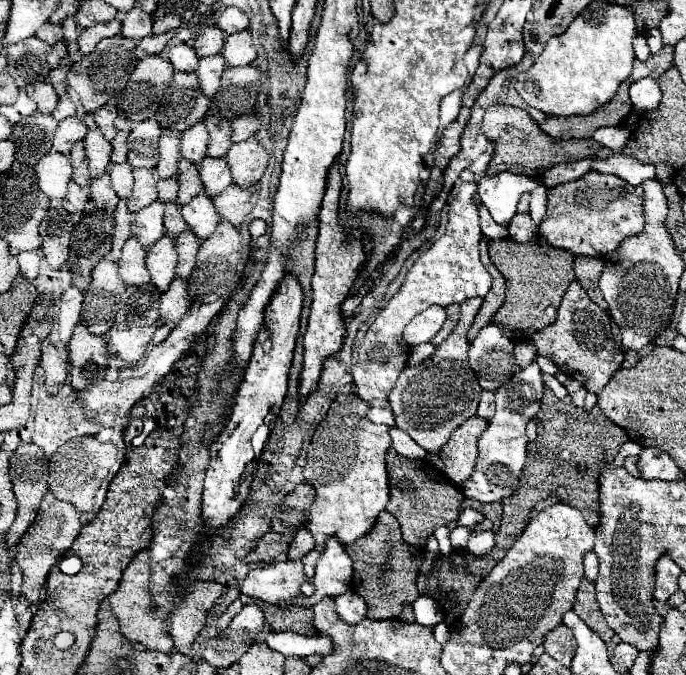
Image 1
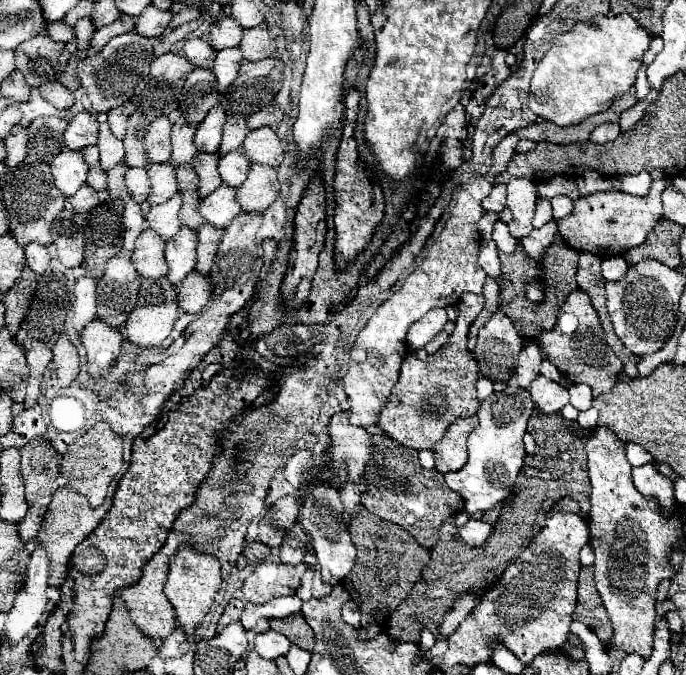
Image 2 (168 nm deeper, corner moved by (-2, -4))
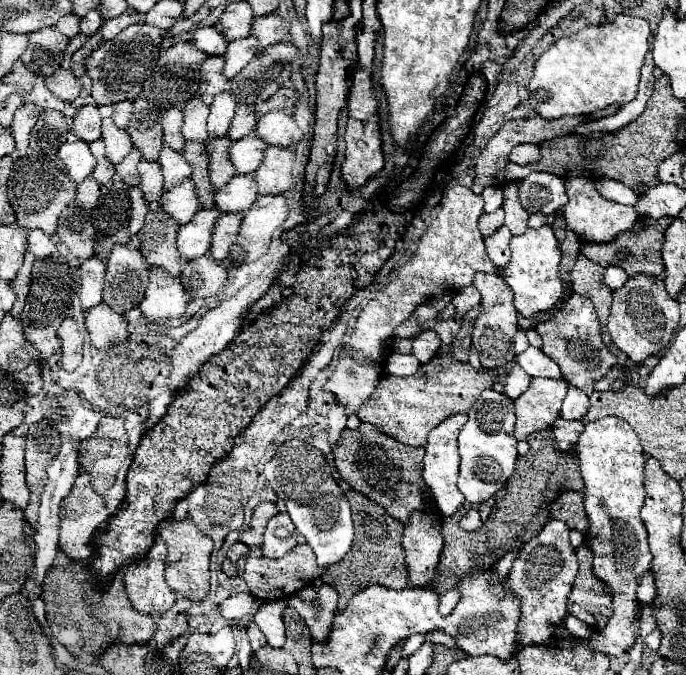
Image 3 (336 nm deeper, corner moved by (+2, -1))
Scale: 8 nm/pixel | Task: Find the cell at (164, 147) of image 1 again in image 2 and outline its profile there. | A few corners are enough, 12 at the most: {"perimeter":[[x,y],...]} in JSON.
{"perimeter":[[177,118],[171,128],[171,164],[189,164],[197,154],[197,126]]}

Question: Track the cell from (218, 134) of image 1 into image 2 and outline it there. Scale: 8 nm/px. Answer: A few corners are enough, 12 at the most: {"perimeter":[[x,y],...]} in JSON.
{"perimeter":[[231,116],[223,128],[219,154],[237,150],[249,134],[243,116]]}

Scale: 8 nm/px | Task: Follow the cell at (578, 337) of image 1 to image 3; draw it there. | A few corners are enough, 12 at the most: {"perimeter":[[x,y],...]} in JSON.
{"perimeter":[[571,293],[535,325],[563,379],[593,393],[617,363],[593,303]]}

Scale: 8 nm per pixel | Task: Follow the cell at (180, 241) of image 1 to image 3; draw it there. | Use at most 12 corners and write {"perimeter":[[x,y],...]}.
{"perimeter":[[221,213],[209,255],[223,261],[235,243],[243,213]]}

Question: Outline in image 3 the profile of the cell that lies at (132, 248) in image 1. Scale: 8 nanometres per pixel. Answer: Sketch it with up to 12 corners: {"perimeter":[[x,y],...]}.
{"perimeter":[[149,211],[139,251],[149,265],[179,275],[175,247],[179,225],[163,211]]}

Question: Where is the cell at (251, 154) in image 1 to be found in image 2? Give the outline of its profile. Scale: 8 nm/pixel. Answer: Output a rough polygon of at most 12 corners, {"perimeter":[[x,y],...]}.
{"perimeter":[[269,126],[251,130],[243,150],[253,164],[279,166],[285,144]]}

